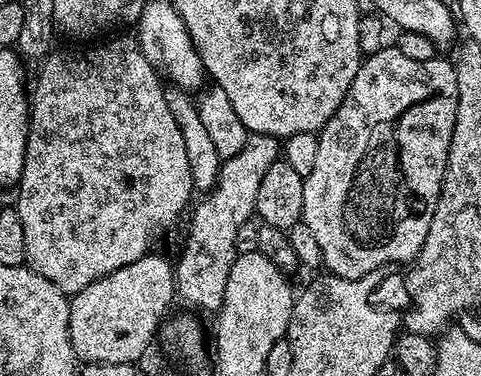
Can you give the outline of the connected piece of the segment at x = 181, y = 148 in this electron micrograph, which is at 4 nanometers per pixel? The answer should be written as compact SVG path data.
M119 37L116 41L104 40L102 43L91 43L86 47L75 47L79 49L59 49L47 54L45 60L38 66L39 78L36 79L35 85L33 81L33 92L30 94L29 100L31 103L31 129L27 132L27 150L25 151L25 163L23 164L23 173L19 176L17 182L17 190L19 189L19 202L17 208L21 215L21 224L25 231L25 255L27 256L25 265L26 268L33 270L37 275L41 275L45 279L49 279L49 283L53 283L62 293L74 295L80 293L85 287L89 287L89 283L93 283L97 279L101 279L105 275L109 275L113 271L121 271L121 267L129 267L129 263L137 263L137 259L147 256L151 245L155 241L155 237L159 237L163 233L163 228L166 225L171 225L185 210L192 204L191 195L193 196L193 188L191 183L191 173L189 169L188 156L185 151L185 141L181 135L181 127L177 125L173 119L172 112L169 111L168 104L165 103L165 88L164 82L161 80L160 74L157 72L154 65L142 51L139 50L138 40L127 37Z

